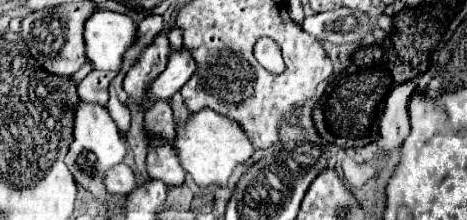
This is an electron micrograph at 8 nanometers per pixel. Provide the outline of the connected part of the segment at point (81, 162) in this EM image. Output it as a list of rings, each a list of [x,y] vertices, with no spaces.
[[[81,101],[75,107],[75,125],[73,125],[73,143],[69,147],[69,153],[65,157],[67,167],[73,171],[75,181],[91,191],[93,199],[97,203],[109,203],[111,193],[105,189],[105,173],[123,163],[127,157],[127,145],[125,139],[119,133],[119,127],[111,119],[109,111],[97,103],[85,103]]]

